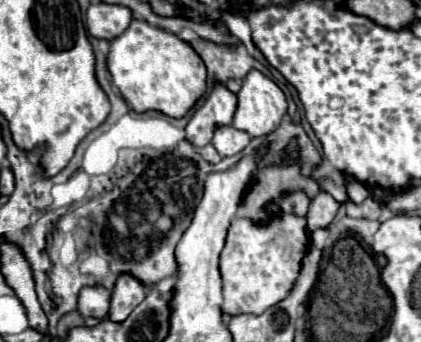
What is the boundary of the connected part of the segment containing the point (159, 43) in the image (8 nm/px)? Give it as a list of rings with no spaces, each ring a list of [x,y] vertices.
[[[134,19],[122,35],[110,41],[108,71],[128,107],[138,113],[154,109],[178,119],[184,117],[206,93],[206,67],[192,45],[146,21]]]

